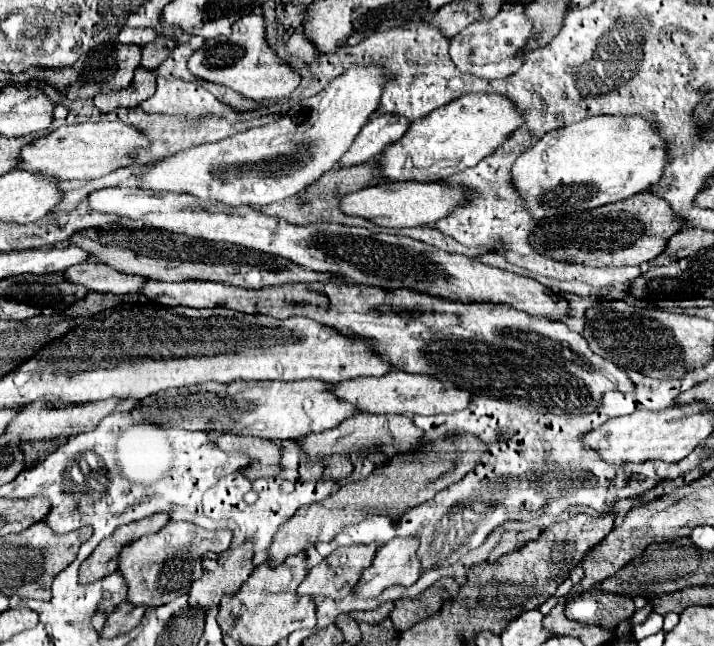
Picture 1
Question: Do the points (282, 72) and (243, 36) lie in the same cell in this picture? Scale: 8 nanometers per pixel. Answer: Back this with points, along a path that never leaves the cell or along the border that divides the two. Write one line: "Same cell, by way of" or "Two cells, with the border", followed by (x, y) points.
Same cell, by way of (252, 72), (252, 57)

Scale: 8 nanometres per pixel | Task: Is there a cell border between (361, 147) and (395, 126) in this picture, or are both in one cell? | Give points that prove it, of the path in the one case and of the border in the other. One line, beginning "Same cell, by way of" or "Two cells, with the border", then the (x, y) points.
Same cell, by way of (377, 141)

